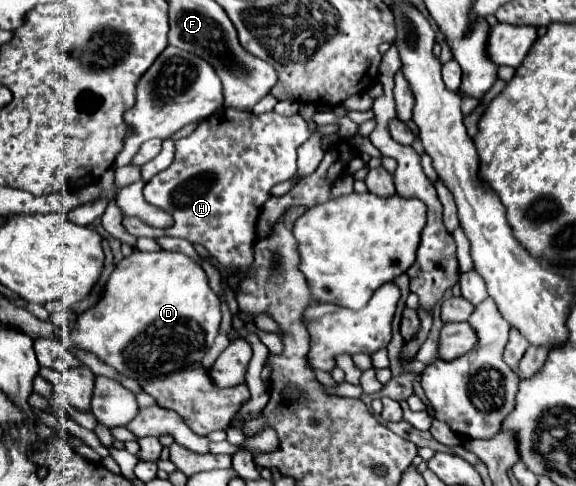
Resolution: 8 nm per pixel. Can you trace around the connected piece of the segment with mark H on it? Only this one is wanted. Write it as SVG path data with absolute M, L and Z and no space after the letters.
M222 107L208 119L200 121L192 135L176 141L174 161L168 169L152 177L144 187L144 199L156 207L162 207L174 217L170 229L154 229L140 219L130 219L124 223L126 231L134 237L182 237L190 243L204 245L210 255L228 271L230 289L236 291L240 281L248 275L250 263L254 261L254 243L258 235L254 231L258 221L258 211L262 211L266 199L270 199L270 189L296 173L296 149L310 137L306 121L300 115L282 117L278 113L254 115L252 111L238 111L232 107Z

